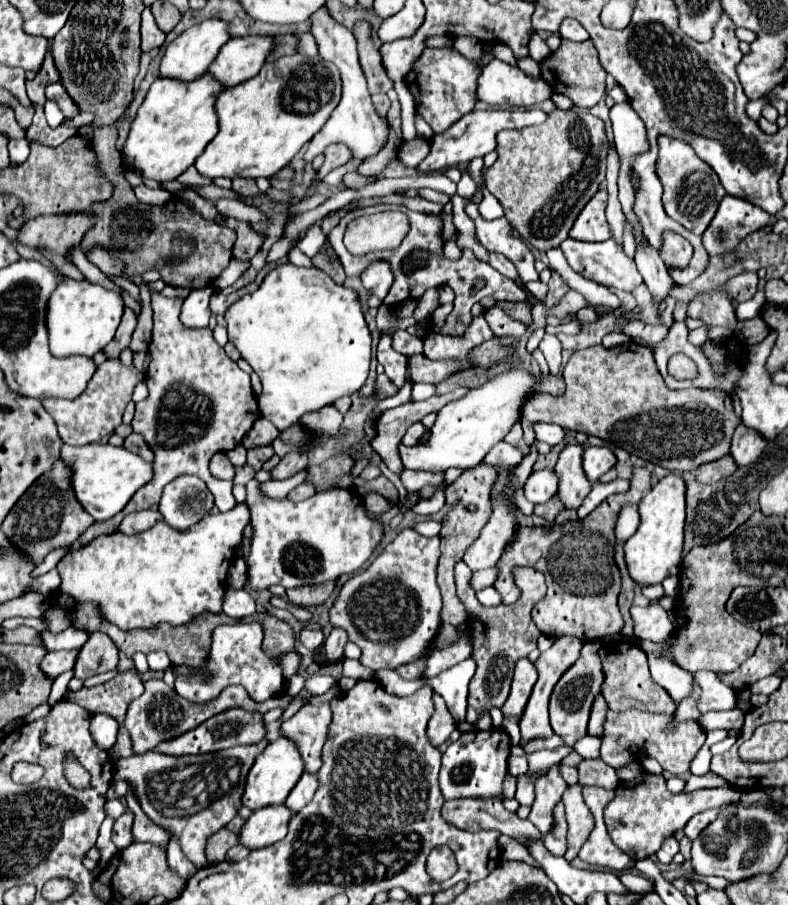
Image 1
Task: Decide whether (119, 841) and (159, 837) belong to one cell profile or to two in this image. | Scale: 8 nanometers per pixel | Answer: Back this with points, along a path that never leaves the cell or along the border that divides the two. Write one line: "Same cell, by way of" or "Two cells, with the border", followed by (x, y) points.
Two cells, with the border (126, 807), (129, 807), (132, 810), (132, 813), (134, 814), (134, 819), (132, 819), (132, 827), (130, 827), (132, 843)

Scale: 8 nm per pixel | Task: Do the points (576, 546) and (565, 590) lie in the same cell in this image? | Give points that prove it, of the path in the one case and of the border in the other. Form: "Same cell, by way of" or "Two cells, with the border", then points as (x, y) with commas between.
Same cell, by way of (576, 569)

